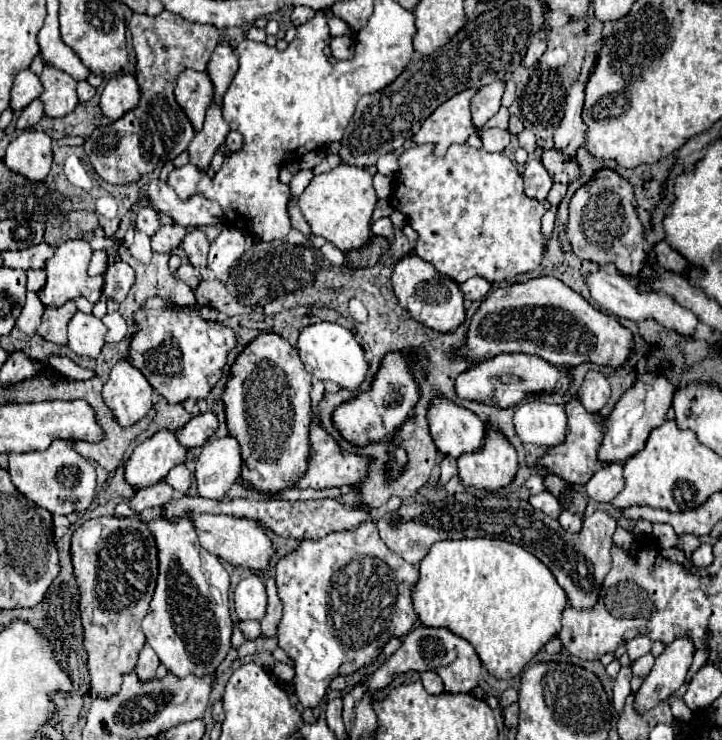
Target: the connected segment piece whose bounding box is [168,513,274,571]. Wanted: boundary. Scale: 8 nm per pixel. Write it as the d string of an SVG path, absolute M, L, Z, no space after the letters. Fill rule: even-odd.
M186 513L184 517L174 517L168 521L176 523L180 519L192 521L196 535L200 539L200 545L206 551L210 551L212 555L222 557L224 561L232 563L234 567L246 567L246 569L256 569L256 571L262 571L268 567L270 555L274 551L272 551L272 543L268 541L264 531L260 529L258 521L238 519L238 517L230 517L230 515L208 515L208 513Z

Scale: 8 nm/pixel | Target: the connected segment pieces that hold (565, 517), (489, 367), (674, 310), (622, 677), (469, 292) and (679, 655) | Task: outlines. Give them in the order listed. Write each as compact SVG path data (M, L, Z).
M562 511L560 517L558 517L558 521L560 521L562 529L566 529L566 531L570 531L570 533L578 533L580 527L582 527L582 519L580 519L578 515L570 513L570 511Z
M502 353L494 359L482 361L476 367L464 371L456 379L456 393L462 399L476 399L482 403L494 403L498 407L512 407L532 393L566 393L568 391L568 369L558 369L540 357L524 353Z
M612 267L606 269L598 269L596 273L588 273L588 277L584 277L584 283L588 285L588 291L592 295L592 299L604 307L606 311L610 311L616 317L622 319L632 319L632 321L640 321L640 319L656 319L658 323L662 323L668 329L676 329L680 335L694 335L694 329L698 325L698 317L680 307L672 297L668 295L658 295L658 293L638 293L634 283L630 279L624 279L618 271L614 271Z
M622 667L618 677L614 679L614 699L612 699L612 703L614 703L614 709L616 709L616 719L620 719L620 713L624 711L624 701L632 693L630 679L632 679L630 667Z
M472 277L466 283L462 283L460 289L464 293L466 303L474 303L474 301L482 301L488 295L488 291L492 289L492 285L482 277Z
M688 637L672 641L664 653L656 659L648 677L638 691L634 691L634 709L636 713L646 713L664 699L668 699L686 677L686 671L692 663L694 645Z

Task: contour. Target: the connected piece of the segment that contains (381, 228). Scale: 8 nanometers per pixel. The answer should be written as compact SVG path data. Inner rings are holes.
M384 217L384 219L374 221L374 223L372 223L372 233L374 233L374 235L382 235L382 237L386 237L388 241L392 241L392 239L394 239L394 225L392 225L390 217Z

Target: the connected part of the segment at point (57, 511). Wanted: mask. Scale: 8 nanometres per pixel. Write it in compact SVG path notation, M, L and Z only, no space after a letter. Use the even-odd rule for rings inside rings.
M56 439L44 451L10 453L8 473L16 489L34 505L48 509L52 515L68 515L72 511L82 513L90 507L96 491L96 471L90 461L78 455L68 441Z

